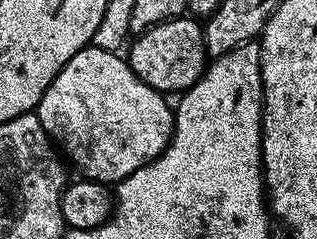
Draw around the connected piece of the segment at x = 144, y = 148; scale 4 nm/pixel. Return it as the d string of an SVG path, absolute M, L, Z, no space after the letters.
M88 44L64 64L63 70L44 91L35 111L40 125L62 151L66 150L82 171L82 177L107 186L120 183L147 162L161 156L173 136L174 111L166 100L162 93L134 74L122 55Z

